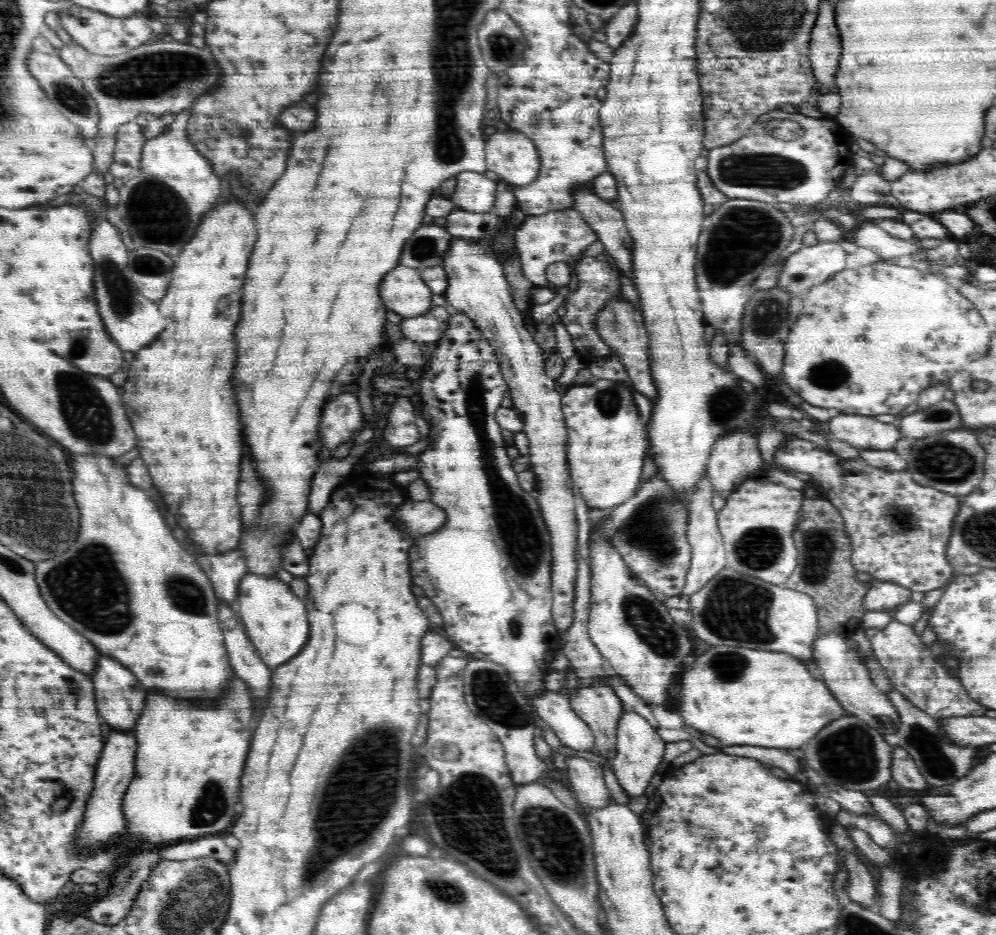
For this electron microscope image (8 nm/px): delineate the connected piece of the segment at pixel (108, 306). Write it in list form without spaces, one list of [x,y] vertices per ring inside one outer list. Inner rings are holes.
[[[77,190],[70,196],[66,197],[64,202],[69,204],[83,203],[85,207],[94,208],[94,214],[98,215],[98,220],[94,224],[94,232],[91,236],[90,249],[92,255],[92,261],[95,262],[95,301],[98,305],[99,315],[101,316],[102,322],[104,323],[107,334],[110,334],[112,340],[118,342],[118,346],[122,350],[130,350],[130,352],[138,352],[140,348],[144,348],[144,344],[152,344],[158,334],[164,330],[164,318],[160,318],[160,312],[158,312],[157,301],[146,298],[136,288],[133,283],[133,278],[130,275],[130,268],[128,267],[128,253],[130,250],[124,245],[124,242],[120,238],[118,227],[112,225],[105,215],[105,211],[108,207],[114,208],[107,204],[106,199],[98,199],[94,196],[85,194],[81,190]]]

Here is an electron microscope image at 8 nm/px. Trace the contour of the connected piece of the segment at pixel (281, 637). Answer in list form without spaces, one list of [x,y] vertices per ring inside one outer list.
[[[246,572],[239,584],[235,607],[248,639],[266,666],[275,669],[303,650],[310,640],[310,624],[304,599],[277,577],[251,576]]]

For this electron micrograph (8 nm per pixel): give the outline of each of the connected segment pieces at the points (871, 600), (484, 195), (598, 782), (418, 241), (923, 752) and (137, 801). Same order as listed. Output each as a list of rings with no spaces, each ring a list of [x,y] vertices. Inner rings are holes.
[[[874,579],[871,582],[871,589],[863,598],[863,605],[867,611],[884,611],[910,601],[912,591],[900,583],[880,581]]]
[[[461,173],[456,176],[455,192],[451,202],[468,212],[490,212],[497,194],[496,181],[483,174]]]
[[[566,757],[566,774],[577,797],[578,805],[583,808],[604,808],[612,793],[606,786],[600,763],[594,763],[583,757]]]
[[[428,220],[404,244],[404,258],[399,264],[419,271],[432,266],[443,267],[443,257],[451,248],[452,238],[445,227]]]
[[[896,689],[889,692],[888,698],[891,699],[891,703],[898,711],[900,726],[898,733],[891,736],[884,734],[883,737],[886,739],[887,744],[890,744],[893,748],[902,748],[912,756],[929,786],[942,786],[945,783],[953,783],[973,769],[978,747],[968,746],[968,748],[963,748],[957,746],[942,731],[942,725],[940,725],[938,719],[926,714],[923,710],[917,709],[916,706],[912,706],[912,703],[908,702],[908,699],[904,698],[904,695]]]
[[[237,677],[231,682],[230,692],[224,698],[224,702],[220,702],[220,706],[216,710],[192,710],[194,706],[188,706],[188,702],[176,702],[174,698],[160,698],[160,694],[150,694],[146,698],[146,706],[141,710],[140,718],[137,719],[134,736],[136,737],[137,750],[134,762],[133,779],[125,790],[124,798],[121,799],[121,810],[124,813],[125,824],[128,824],[128,836],[134,838],[136,842],[146,842],[146,844],[168,844],[174,840],[182,840],[182,838],[192,838],[192,836],[208,836],[218,835],[226,832],[226,828],[232,826],[240,811],[240,806],[236,806],[238,802],[239,792],[241,790],[241,774],[243,773],[245,762],[247,761],[251,738],[254,736],[258,726],[258,718],[253,712],[253,705],[250,704],[249,690]]]

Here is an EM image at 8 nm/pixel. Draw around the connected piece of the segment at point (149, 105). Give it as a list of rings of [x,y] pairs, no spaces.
[[[158,38],[118,55],[101,55],[84,49],[72,40],[58,50],[59,57],[80,79],[99,107],[99,130],[95,138],[89,141],[95,176],[105,175],[115,162],[113,154],[120,125],[132,122],[140,113],[159,117],[166,113],[177,115],[182,111],[188,112],[192,98],[216,82],[216,62],[212,62],[212,54],[188,42],[190,40],[180,44],[175,39],[165,42]]]

